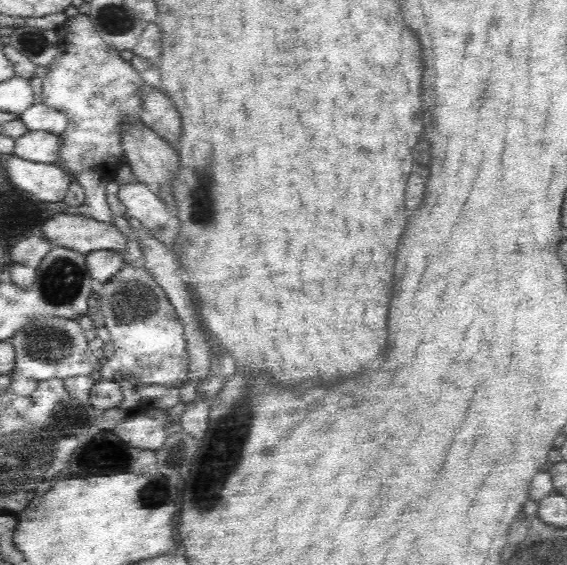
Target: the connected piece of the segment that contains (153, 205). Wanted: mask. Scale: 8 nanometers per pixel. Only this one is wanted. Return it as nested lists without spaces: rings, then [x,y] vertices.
[[[128,163],[118,170],[114,178],[119,185],[117,196],[126,207],[128,216],[137,218],[145,230],[153,233],[166,227],[170,217],[166,204],[150,186],[140,182],[130,183],[130,178],[132,169]]]

